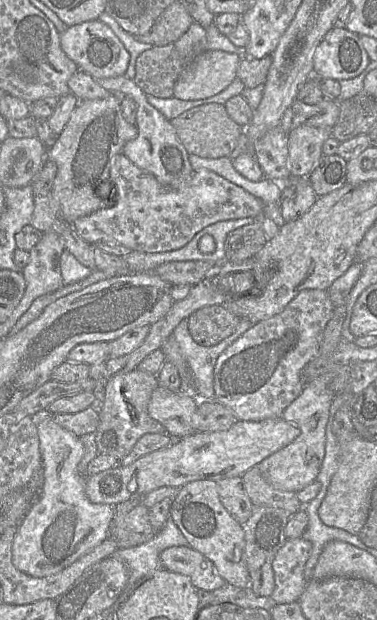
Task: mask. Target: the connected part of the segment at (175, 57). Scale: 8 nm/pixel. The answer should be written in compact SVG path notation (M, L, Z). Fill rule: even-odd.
M193 22L176 41L163 46L152 46L143 51L136 60L134 82L144 91L158 98L170 98L180 73L201 53L207 50L206 29Z

